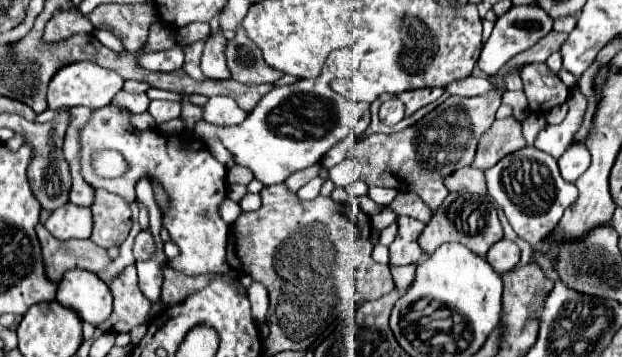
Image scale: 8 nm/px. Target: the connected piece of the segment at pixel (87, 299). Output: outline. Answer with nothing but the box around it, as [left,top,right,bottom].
[59,270,111,326]

